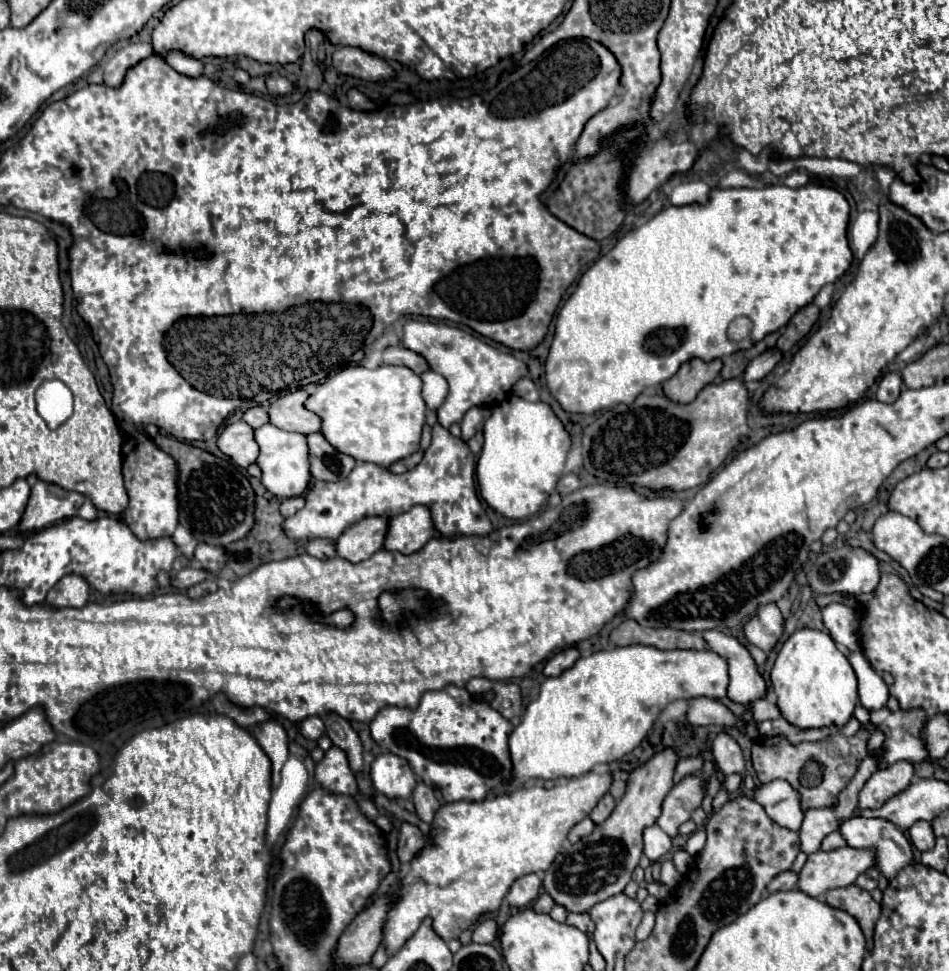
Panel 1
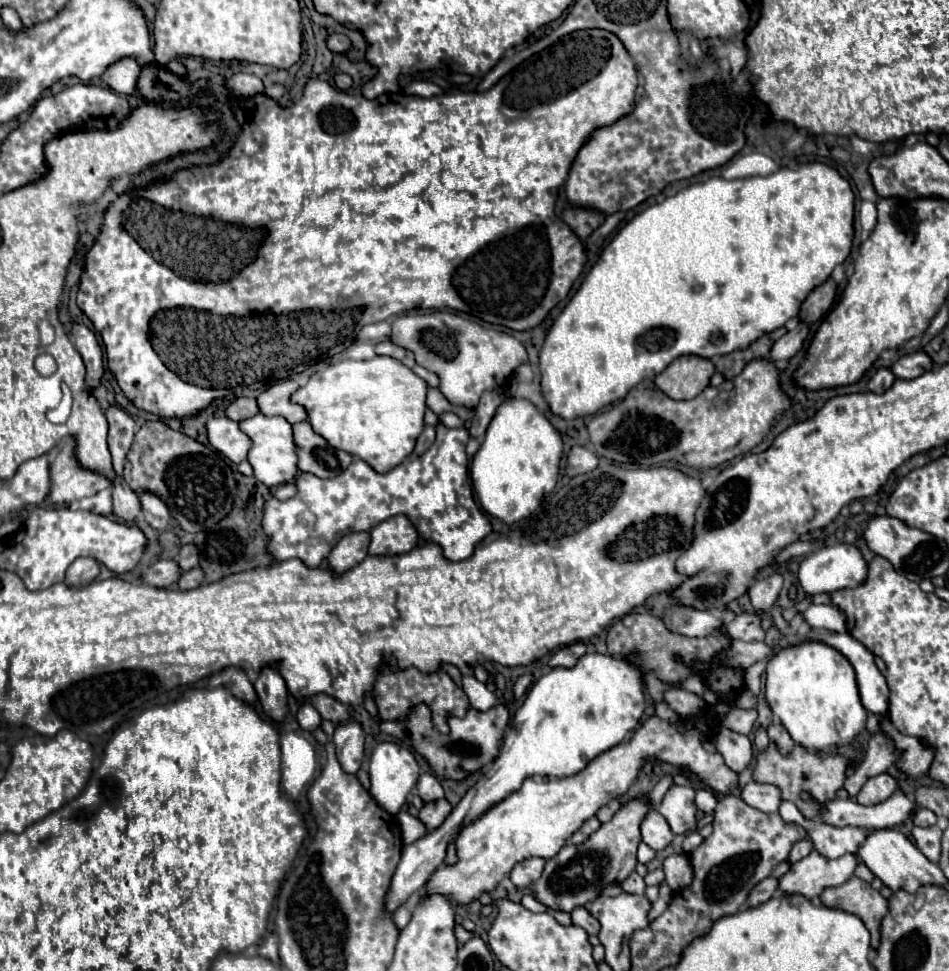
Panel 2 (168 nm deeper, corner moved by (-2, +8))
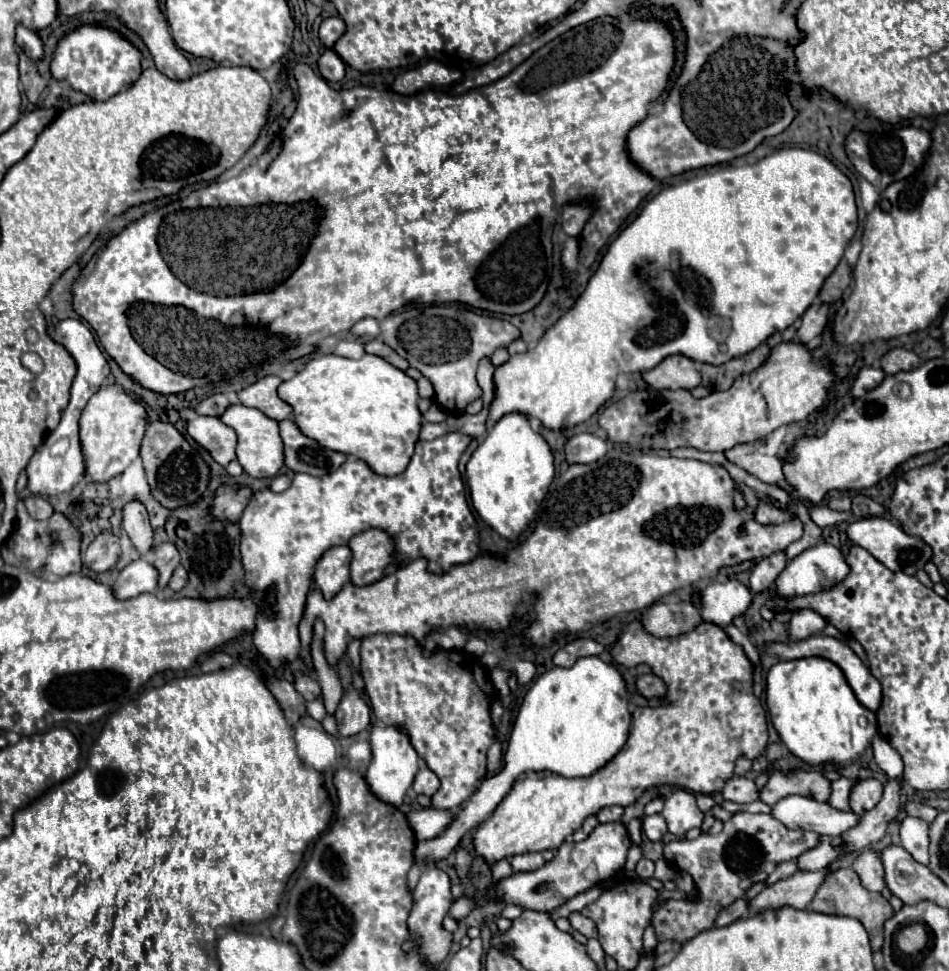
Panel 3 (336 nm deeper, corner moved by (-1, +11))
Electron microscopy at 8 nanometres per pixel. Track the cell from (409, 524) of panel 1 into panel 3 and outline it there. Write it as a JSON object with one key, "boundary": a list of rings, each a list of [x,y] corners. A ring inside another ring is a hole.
{"boundary":[[[379,529],[357,533],[351,537],[347,547],[353,553],[349,581],[357,587],[379,581],[393,559],[393,539]]]}

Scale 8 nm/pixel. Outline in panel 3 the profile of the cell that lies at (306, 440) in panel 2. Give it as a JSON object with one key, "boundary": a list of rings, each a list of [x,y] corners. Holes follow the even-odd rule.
{"boundary":[[[291,419],[279,421],[279,433],[283,439],[285,465],[295,473],[309,473],[315,477],[333,473],[345,463],[345,455],[321,447],[317,441],[305,437]]]}

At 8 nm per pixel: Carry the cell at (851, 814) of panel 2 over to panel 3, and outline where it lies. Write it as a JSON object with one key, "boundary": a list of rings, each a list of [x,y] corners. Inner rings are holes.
{"boundary":[[[791,795],[783,801],[777,801],[771,807],[771,815],[783,823],[787,829],[801,829],[801,831],[815,831],[819,835],[839,835],[851,829],[859,817],[851,811],[843,813],[833,809],[827,803],[813,801],[811,797]]]}

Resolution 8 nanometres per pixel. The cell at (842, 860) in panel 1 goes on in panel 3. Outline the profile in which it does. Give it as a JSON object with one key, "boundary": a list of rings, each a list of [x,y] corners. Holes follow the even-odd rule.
{"boundary":[[[827,869],[815,873],[797,871],[793,877],[777,881],[771,887],[765,887],[755,899],[749,901],[749,911],[763,913],[767,909],[781,909],[785,905],[793,909],[807,909],[825,875]]]}

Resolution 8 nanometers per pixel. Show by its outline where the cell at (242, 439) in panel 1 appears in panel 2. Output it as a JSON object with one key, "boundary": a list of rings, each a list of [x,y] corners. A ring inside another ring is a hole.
{"boundary":[[[210,418],[206,422],[206,428],[208,428],[208,440],[218,452],[222,452],[236,464],[246,460],[252,440],[248,440],[248,436],[240,430],[238,422],[228,418]]]}

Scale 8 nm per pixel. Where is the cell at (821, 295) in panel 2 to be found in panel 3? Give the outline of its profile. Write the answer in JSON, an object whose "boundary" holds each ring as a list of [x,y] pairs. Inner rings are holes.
{"boundary":[[[841,259],[841,263],[827,277],[823,289],[819,291],[819,299],[825,303],[833,303],[833,301],[843,297],[843,293],[847,291],[849,285],[851,285],[851,267],[847,265],[845,259]]]}

